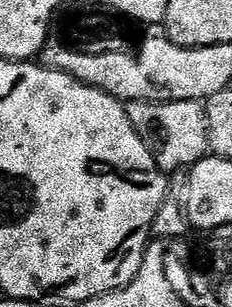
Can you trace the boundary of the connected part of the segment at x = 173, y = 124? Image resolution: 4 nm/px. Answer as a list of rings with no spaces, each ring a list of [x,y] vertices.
[[[179,100],[178,102],[130,102],[125,106],[127,116],[139,132],[143,144],[155,156],[159,169],[172,172],[174,170],[189,170],[196,162],[201,162],[210,153],[209,149],[209,117],[205,114],[205,106],[199,102],[188,102]]]

